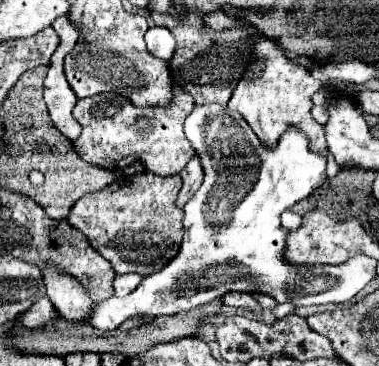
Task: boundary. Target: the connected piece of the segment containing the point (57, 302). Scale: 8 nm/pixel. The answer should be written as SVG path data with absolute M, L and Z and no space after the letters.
M47 264L41 268L45 278L47 296L57 312L69 322L83 322L87 318L87 310L91 306L91 298L83 294L83 286L75 282L75 278L67 278L57 266Z

